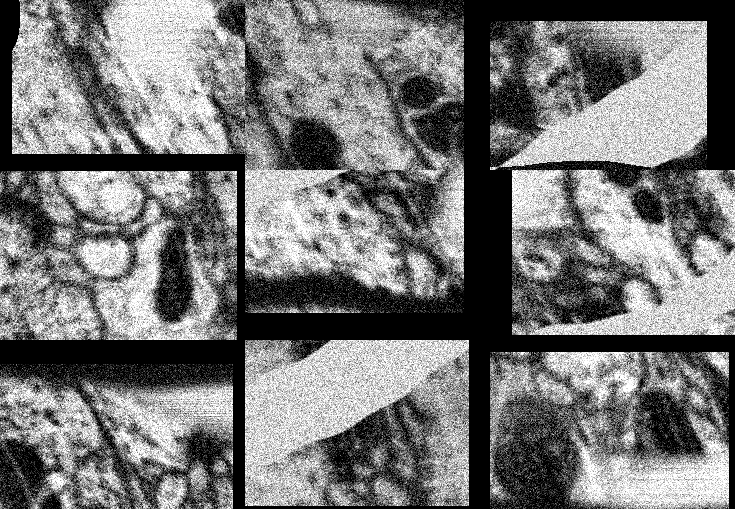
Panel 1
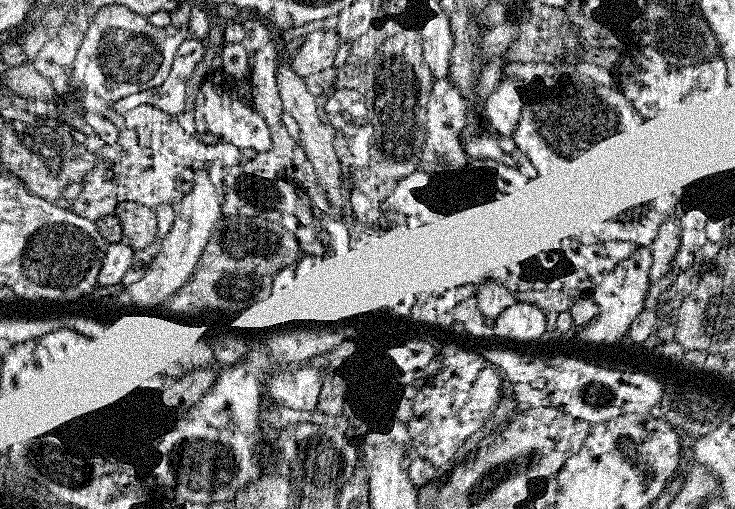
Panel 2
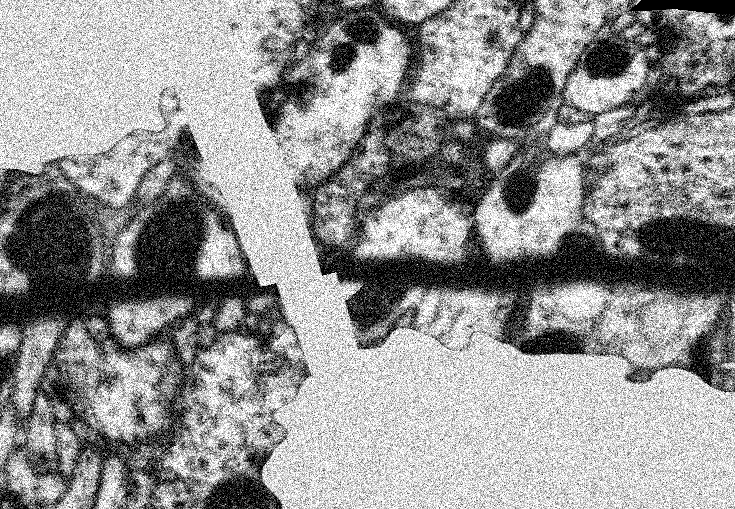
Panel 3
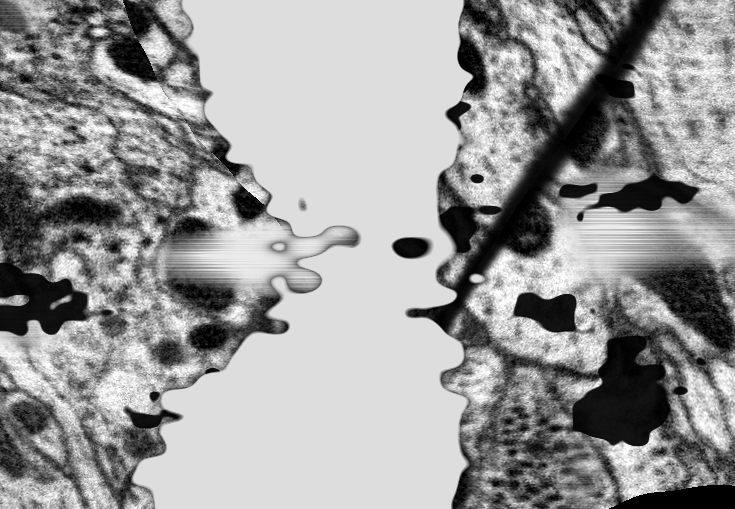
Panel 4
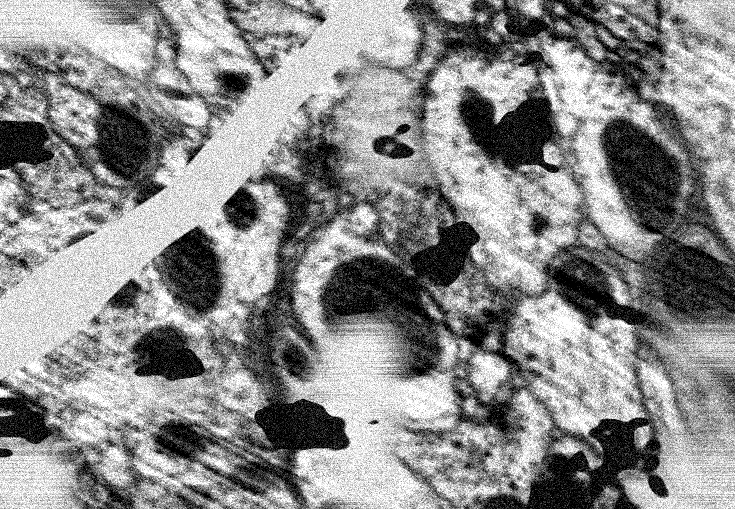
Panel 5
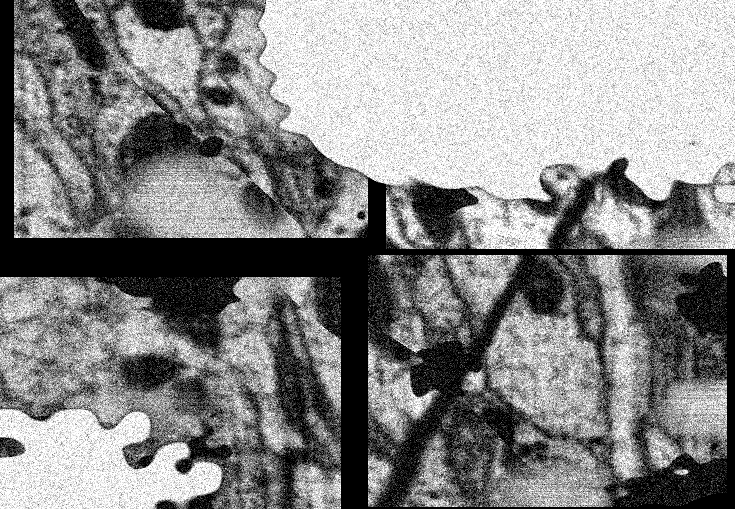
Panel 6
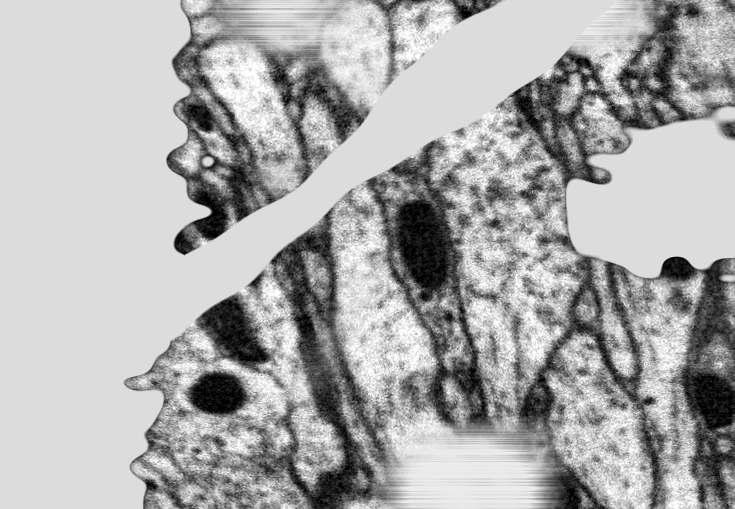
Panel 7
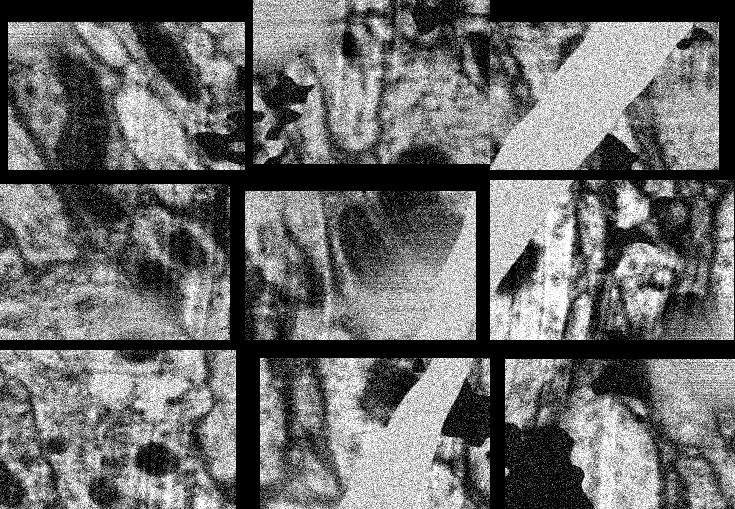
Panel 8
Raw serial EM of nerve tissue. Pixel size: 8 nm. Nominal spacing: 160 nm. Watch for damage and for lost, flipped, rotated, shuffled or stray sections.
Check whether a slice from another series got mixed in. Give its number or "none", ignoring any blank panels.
2

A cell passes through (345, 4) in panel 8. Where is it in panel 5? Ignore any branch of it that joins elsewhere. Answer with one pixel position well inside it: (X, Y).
(286, 33)

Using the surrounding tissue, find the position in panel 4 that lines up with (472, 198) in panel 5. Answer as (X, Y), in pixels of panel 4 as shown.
(464, 185)

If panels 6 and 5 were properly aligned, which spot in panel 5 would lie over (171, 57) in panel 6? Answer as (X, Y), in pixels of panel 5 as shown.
(130, 57)

